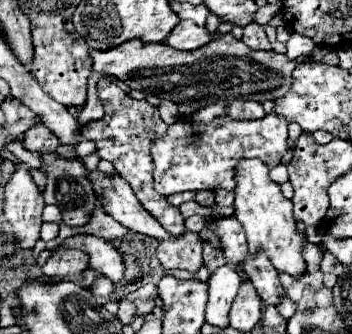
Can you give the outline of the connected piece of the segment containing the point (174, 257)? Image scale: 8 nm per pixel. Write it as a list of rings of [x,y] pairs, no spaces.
[[[184,233],[174,241],[160,241],[158,259],[164,269],[186,269],[190,273],[196,273],[202,265],[202,239],[196,233]]]

